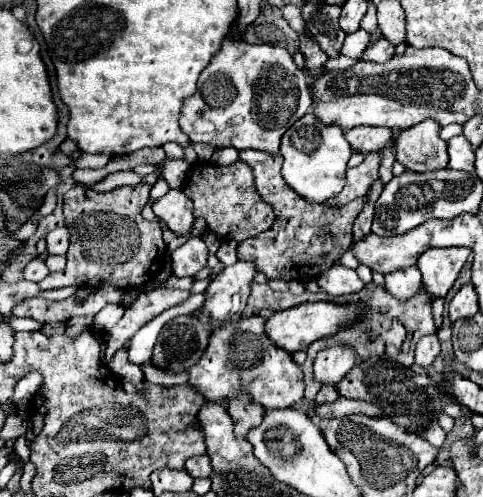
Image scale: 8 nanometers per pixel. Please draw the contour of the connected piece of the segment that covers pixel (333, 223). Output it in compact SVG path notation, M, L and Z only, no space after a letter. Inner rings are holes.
M240 150L238 154L240 154L240 160L252 168L258 194L268 204L272 204L276 212L276 222L268 232L260 232L238 244L238 258L256 262L256 268L264 272L270 280L274 278L304 280L304 278L320 276L320 272L328 270L352 246L352 224L360 214L360 210L364 208L366 200L356 198L340 208L328 206L328 204L324 206L308 204L306 200L300 200L300 196L296 196L296 192L292 192L284 184L280 174L280 168L282 168L280 154L276 158L266 152L254 152L254 150ZM324 232L328 232L330 236L322 236Z

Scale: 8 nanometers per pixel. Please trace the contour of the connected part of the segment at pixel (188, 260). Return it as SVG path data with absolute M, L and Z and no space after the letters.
M190 238L184 246L172 252L170 264L176 276L196 276L208 264L208 248L202 238Z

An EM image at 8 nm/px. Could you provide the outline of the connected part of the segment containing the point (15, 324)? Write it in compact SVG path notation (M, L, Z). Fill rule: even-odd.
M10 316L4 322L8 322L8 326L12 326L16 332L18 330L40 330L42 328L42 324L36 322L36 320L32 320L32 318L16 318L16 316Z

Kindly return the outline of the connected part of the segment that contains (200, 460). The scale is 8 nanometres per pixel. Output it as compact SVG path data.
M206 454L202 456L192 456L186 462L186 470L190 472L190 476L194 478L208 478L212 474L212 466L210 466L210 458Z

